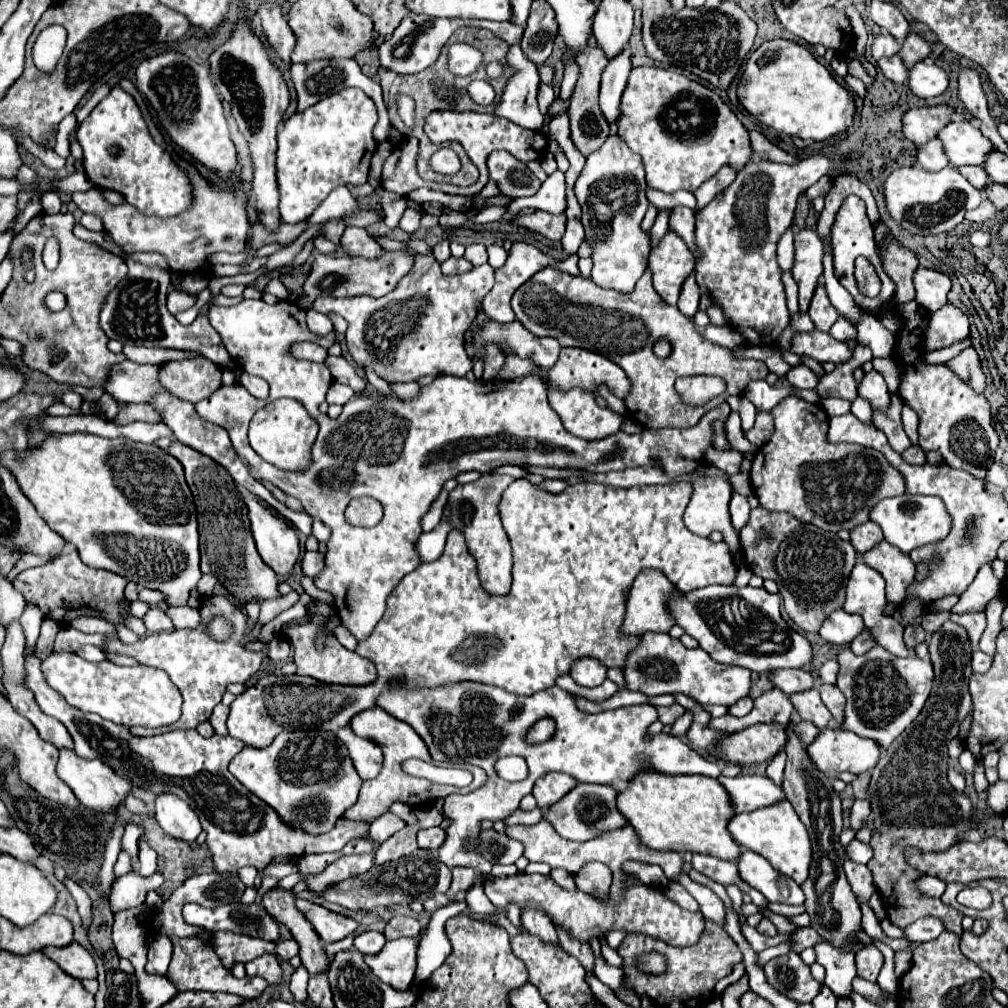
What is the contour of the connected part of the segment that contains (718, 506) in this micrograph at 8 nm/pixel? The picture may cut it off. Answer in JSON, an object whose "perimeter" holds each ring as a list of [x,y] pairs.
{"perimeter":[[[699,477],[691,481],[693,497],[685,509],[685,525],[699,537],[709,537],[713,531],[721,531],[725,543],[735,553],[739,537],[735,535],[729,519],[731,485],[721,477]]]}

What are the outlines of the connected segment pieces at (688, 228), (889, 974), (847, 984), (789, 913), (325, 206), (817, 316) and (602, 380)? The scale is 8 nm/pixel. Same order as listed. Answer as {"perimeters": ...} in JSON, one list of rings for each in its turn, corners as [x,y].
{"perimeters":[[[[683,206],[675,208],[669,218],[668,225],[684,240],[694,258],[699,259],[700,253],[695,244],[695,214],[693,211]]],[[[872,939],[872,941],[873,944],[882,952],[884,956],[884,964],[877,977],[877,982],[881,989],[894,994],[898,992],[900,988],[900,979],[898,979],[894,971],[895,952],[889,946],[878,939]]],[[[829,943],[815,945],[817,963],[821,963],[827,971],[825,985],[837,995],[847,997],[851,993],[851,981],[857,975],[855,973],[855,955],[837,951]]],[[[769,903],[769,909],[773,913],[779,913],[779,915],[785,915],[785,917],[793,917],[793,915],[799,915],[799,913],[805,913],[805,907],[803,905],[777,905],[777,903]]],[[[337,187],[329,197],[315,209],[315,213],[307,219],[307,229],[317,223],[325,223],[333,217],[343,217],[345,213],[359,213],[359,205],[353,199],[353,195],[347,191],[347,187]]],[[[819,285],[819,287],[815,289],[815,295],[813,295],[813,299],[811,299],[811,307],[809,307],[809,313],[807,313],[807,315],[809,315],[811,321],[815,323],[815,329],[817,329],[817,331],[829,331],[831,325],[839,319],[839,313],[837,313],[837,309],[831,305],[831,301],[829,301],[823,285]]],[[[563,347],[559,361],[555,363],[553,369],[547,371],[547,379],[545,385],[553,385],[553,387],[561,387],[563,391],[571,389],[571,387],[581,387],[587,389],[591,393],[595,393],[597,385],[607,385],[609,391],[613,391],[619,399],[625,399],[631,391],[631,381],[627,379],[625,371],[621,367],[617,367],[617,363],[611,363],[609,359],[605,359],[603,355],[597,355],[593,351],[587,349],[579,349],[579,347]]]]}

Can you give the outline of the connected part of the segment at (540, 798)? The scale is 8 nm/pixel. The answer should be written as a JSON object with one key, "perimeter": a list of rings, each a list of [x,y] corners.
{"perimeter":[[[547,773],[547,775],[539,777],[539,781],[533,787],[533,797],[537,801],[537,807],[545,809],[545,807],[555,805],[575,785],[577,785],[575,779],[571,779],[565,773]]]}

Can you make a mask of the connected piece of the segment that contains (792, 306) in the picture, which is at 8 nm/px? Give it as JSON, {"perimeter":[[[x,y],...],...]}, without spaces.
{"perimeter":[[[789,271],[783,273],[783,283],[785,283],[785,293],[787,293],[787,307],[791,313],[797,313],[797,283]]]}

